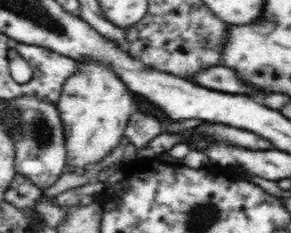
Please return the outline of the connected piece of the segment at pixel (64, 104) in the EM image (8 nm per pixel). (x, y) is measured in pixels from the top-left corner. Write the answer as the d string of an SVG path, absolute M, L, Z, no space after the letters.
M91 59L76 61L76 71L68 75L56 105L64 126L66 171L82 174L87 165L102 161L116 149L136 109L133 101L131 91L111 67Z

